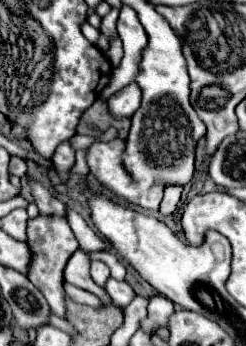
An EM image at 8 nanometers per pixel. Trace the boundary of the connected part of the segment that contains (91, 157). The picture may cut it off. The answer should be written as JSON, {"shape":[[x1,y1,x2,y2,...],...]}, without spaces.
{"shape":[[124,140,92,144,86,152,86,164,90,174,104,188,120,196,122,200,140,206,144,210,158,210,164,188,160,184,152,188,142,188,134,184,130,174,122,166,122,152,124,152]]}

